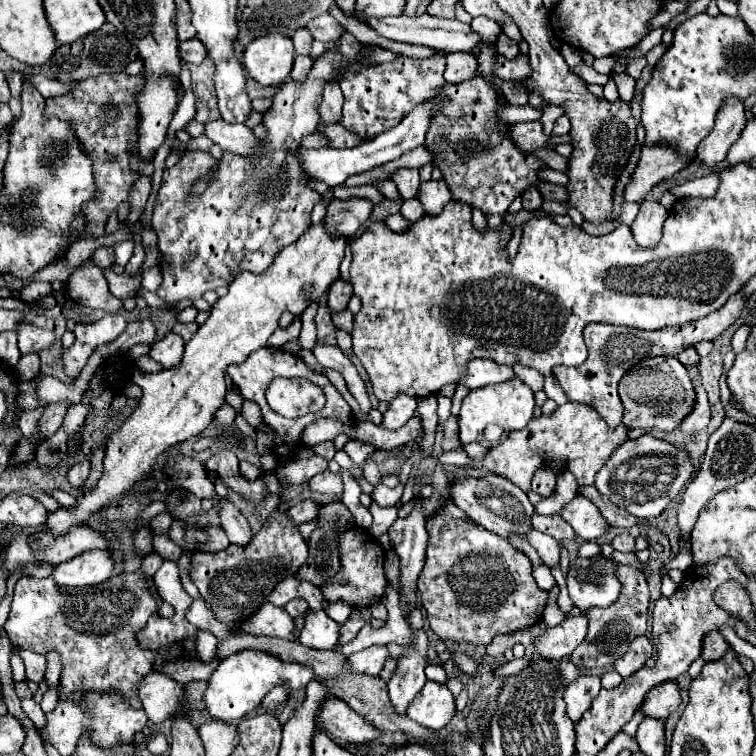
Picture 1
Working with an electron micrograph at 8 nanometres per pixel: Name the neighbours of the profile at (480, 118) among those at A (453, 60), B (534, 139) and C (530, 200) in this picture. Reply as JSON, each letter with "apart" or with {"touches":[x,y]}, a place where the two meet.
{"A":{"touches":[461,81]},"B":{"touches":[512,144]},"C":{"touches":[536,187]}}

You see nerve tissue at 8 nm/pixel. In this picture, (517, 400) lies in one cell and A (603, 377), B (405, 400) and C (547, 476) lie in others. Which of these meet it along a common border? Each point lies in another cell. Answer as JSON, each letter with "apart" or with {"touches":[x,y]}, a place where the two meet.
{"A":"apart","B":"apart","C":"apart"}

